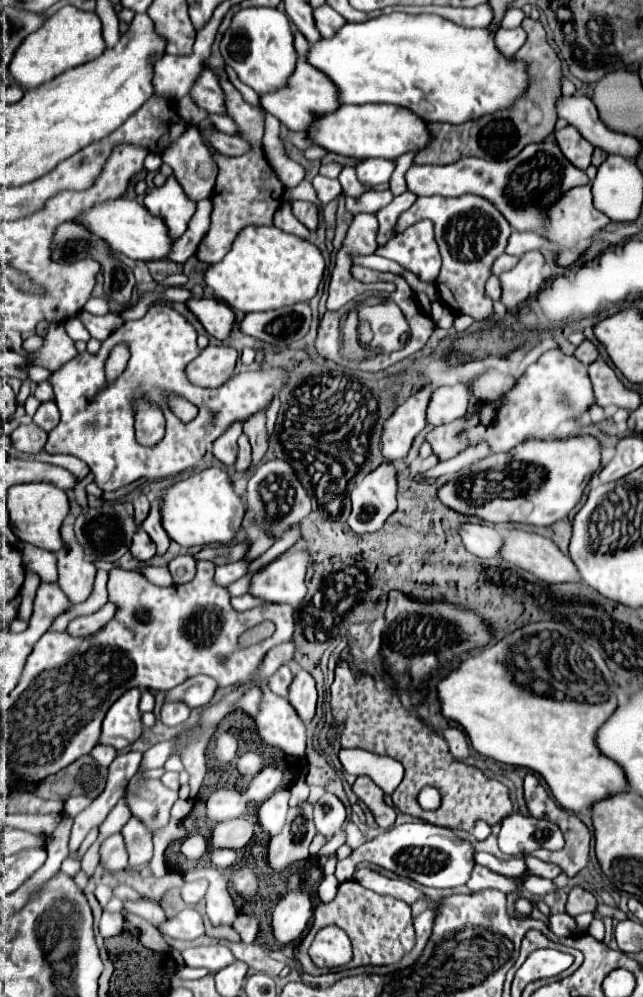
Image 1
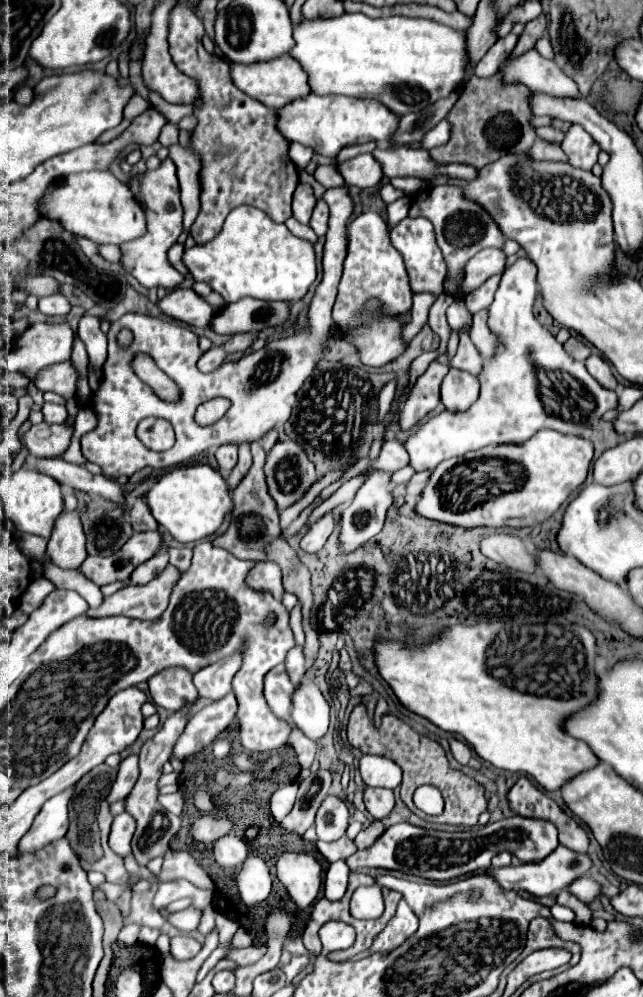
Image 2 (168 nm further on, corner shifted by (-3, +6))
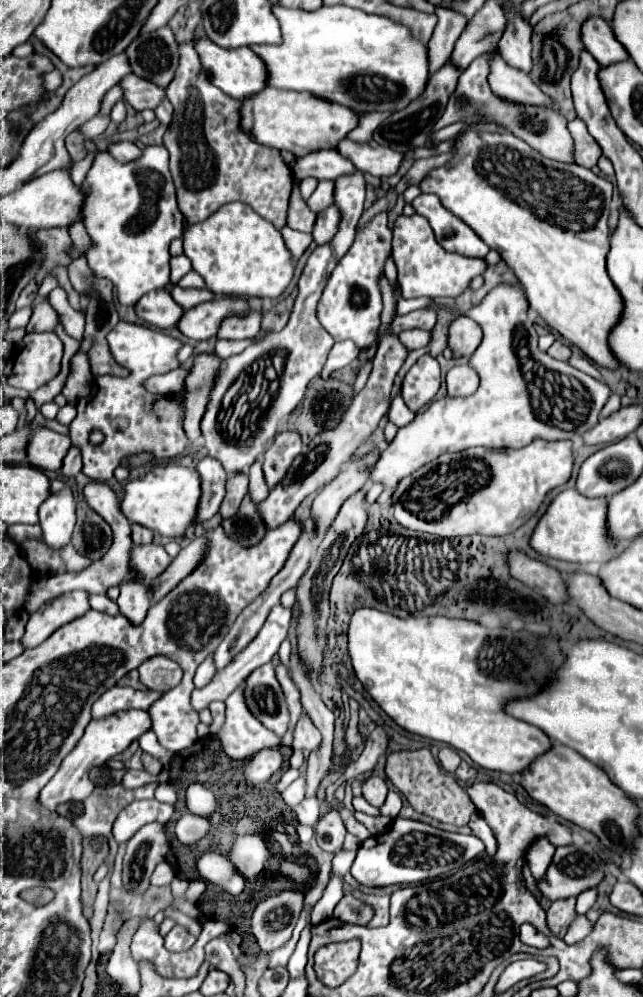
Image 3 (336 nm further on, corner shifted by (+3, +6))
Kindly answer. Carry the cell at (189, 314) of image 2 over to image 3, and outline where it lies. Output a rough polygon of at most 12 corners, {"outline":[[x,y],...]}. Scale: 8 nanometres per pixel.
{"outline":[[168,290],[148,292],[136,316],[156,328],[174,328],[182,308]]}

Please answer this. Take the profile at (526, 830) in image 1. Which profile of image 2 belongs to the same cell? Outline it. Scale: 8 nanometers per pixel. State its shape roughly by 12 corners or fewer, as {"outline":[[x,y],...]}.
{"outline":[[518,814],[468,832],[386,828],[346,864],[444,882],[504,850],[538,862],[552,822]]}

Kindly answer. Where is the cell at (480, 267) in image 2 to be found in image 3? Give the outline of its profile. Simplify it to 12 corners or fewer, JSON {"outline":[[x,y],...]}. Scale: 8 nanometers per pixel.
{"outline":[[400,216],[404,298],[454,298],[486,270],[446,252],[424,216]]}

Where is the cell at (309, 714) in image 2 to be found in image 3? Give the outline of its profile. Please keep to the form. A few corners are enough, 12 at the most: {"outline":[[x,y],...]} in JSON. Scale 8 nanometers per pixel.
{"outline":[[302,716],[294,730],[294,748],[314,752],[322,742],[318,728]]}

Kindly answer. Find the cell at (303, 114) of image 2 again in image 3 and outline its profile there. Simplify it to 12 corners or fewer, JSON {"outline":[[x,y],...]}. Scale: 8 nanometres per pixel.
{"outline":[[308,92],[242,100],[242,130],[294,156],[336,148],[358,116]]}

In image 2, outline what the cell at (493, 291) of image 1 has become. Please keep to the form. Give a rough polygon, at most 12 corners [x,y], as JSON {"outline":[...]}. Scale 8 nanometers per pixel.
{"outline":[[490,276],[480,288],[464,298],[476,314],[492,304],[500,276]]}

